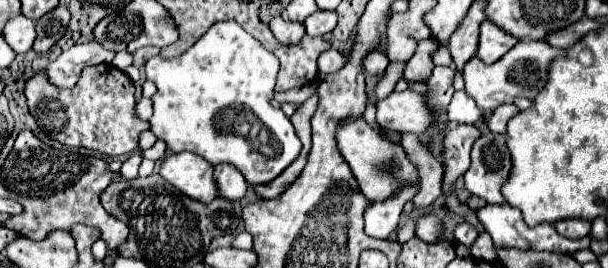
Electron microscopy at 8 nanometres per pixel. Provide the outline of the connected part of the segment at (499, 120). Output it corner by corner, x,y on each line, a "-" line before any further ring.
500,105
500,107
492,113
492,117
490,117
490,121
488,121
490,131
494,131
494,133
506,133
506,123
508,123
516,113
520,113
520,109
518,109
516,105

